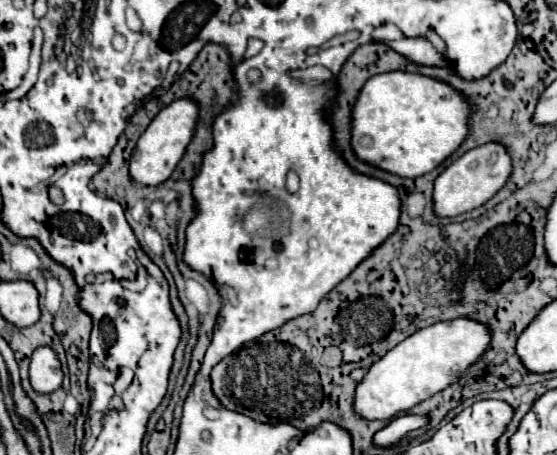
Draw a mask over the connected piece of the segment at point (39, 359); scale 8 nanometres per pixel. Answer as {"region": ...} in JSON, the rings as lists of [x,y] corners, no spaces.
{"region":[[[40,346],[34,350],[30,358],[30,384],[38,394],[50,394],[62,384],[62,370],[56,358],[56,352],[48,346]]]}

